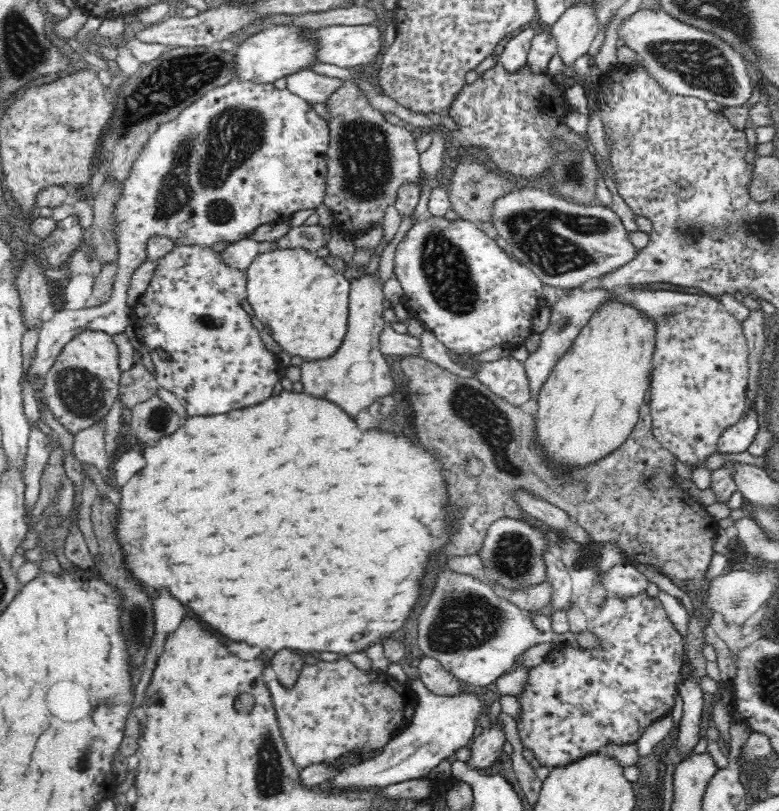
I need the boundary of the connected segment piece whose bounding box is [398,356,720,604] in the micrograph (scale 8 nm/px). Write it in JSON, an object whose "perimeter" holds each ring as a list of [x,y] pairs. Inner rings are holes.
{"perimeter":[[[406,356],[406,358],[400,358],[398,364],[400,364],[400,370],[402,370],[407,376],[407,388],[404,394],[406,400],[408,400],[410,406],[414,410],[413,422],[409,423],[412,424],[412,426],[409,426],[409,428],[416,430],[416,434],[420,436],[418,440],[424,440],[426,447],[434,449],[434,451],[442,457],[446,478],[450,480],[452,488],[454,488],[456,492],[460,492],[460,494],[458,494],[460,500],[466,500],[466,502],[464,502],[464,506],[466,506],[466,514],[464,514],[464,516],[466,516],[466,518],[464,518],[464,520],[466,520],[466,524],[464,524],[464,532],[460,532],[460,536],[454,536],[456,544],[452,544],[452,548],[448,548],[448,552],[450,552],[452,556],[469,555],[470,553],[475,553],[478,549],[482,549],[484,538],[486,538],[486,534],[488,534],[488,528],[490,528],[490,526],[492,526],[492,524],[498,519],[506,517],[511,518],[512,520],[528,522],[528,520],[530,520],[528,514],[531,514],[534,518],[538,518],[540,522],[544,522],[546,526],[549,526],[550,530],[564,534],[564,538],[576,542],[579,546],[584,546],[584,548],[594,548],[594,541],[600,542],[601,544],[611,544],[611,546],[615,546],[621,554],[624,554],[627,562],[634,560],[640,564],[650,564],[651,566],[662,570],[665,576],[672,580],[672,584],[674,584],[676,588],[680,588],[686,596],[690,596],[695,604],[701,603],[700,596],[702,596],[702,590],[704,590],[704,586],[706,586],[705,573],[708,572],[713,560],[714,540],[716,540],[716,534],[718,534],[718,528],[720,526],[717,524],[717,518],[708,513],[707,507],[699,501],[696,501],[696,498],[694,498],[686,488],[682,488],[682,484],[676,480],[676,474],[678,474],[678,472],[676,472],[677,458],[665,450],[665,448],[662,448],[661,444],[657,441],[657,438],[653,435],[651,413],[647,405],[641,407],[639,413],[640,419],[632,432],[624,439],[624,442],[622,442],[620,446],[617,446],[611,453],[608,453],[606,456],[600,457],[587,465],[564,465],[562,467],[562,465],[556,465],[552,459],[548,459],[548,453],[544,451],[544,445],[536,439],[537,429],[534,416],[530,413],[524,412],[520,407],[510,404],[499,396],[496,396],[496,394],[488,390],[488,387],[484,386],[484,384],[480,383],[475,378],[457,376],[428,360],[417,357]],[[472,458],[476,458],[476,460],[482,462],[482,470],[480,470],[478,476],[472,476],[472,478],[470,478],[468,468],[462,468],[462,466],[466,466],[466,462],[472,460]]]}

